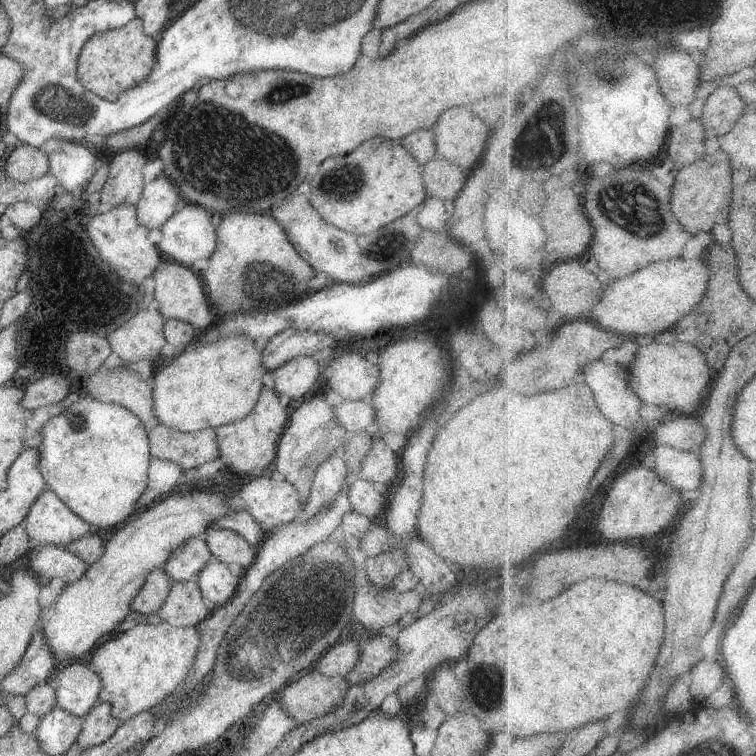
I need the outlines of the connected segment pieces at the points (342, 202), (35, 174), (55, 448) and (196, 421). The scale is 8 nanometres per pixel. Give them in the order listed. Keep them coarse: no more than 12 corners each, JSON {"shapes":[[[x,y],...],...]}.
{"shapes":[[[384,138],[320,164],[324,222],[372,234],[427,198],[423,164]],[[28,144],[9,150],[6,176],[37,183],[49,173],[46,153]],[[73,396],[40,430],[48,489],[94,529],[139,510],[141,420]],[[195,343],[154,371],[154,414],[183,433],[258,404],[262,349]]]}

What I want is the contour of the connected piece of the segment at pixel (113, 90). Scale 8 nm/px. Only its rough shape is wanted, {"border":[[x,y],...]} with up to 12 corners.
{"border":[[138,17],[98,32],[78,80],[116,102],[148,78],[158,39]]}

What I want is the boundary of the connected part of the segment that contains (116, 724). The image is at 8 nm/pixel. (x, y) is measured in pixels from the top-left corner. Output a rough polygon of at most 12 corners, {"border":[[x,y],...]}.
{"border":[[137,624],[92,654],[84,749],[182,690],[197,627]]}

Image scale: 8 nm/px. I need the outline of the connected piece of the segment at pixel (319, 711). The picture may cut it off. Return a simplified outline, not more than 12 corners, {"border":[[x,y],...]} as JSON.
{"border":[[313,669],[277,698],[302,724],[332,714],[350,682]]}

